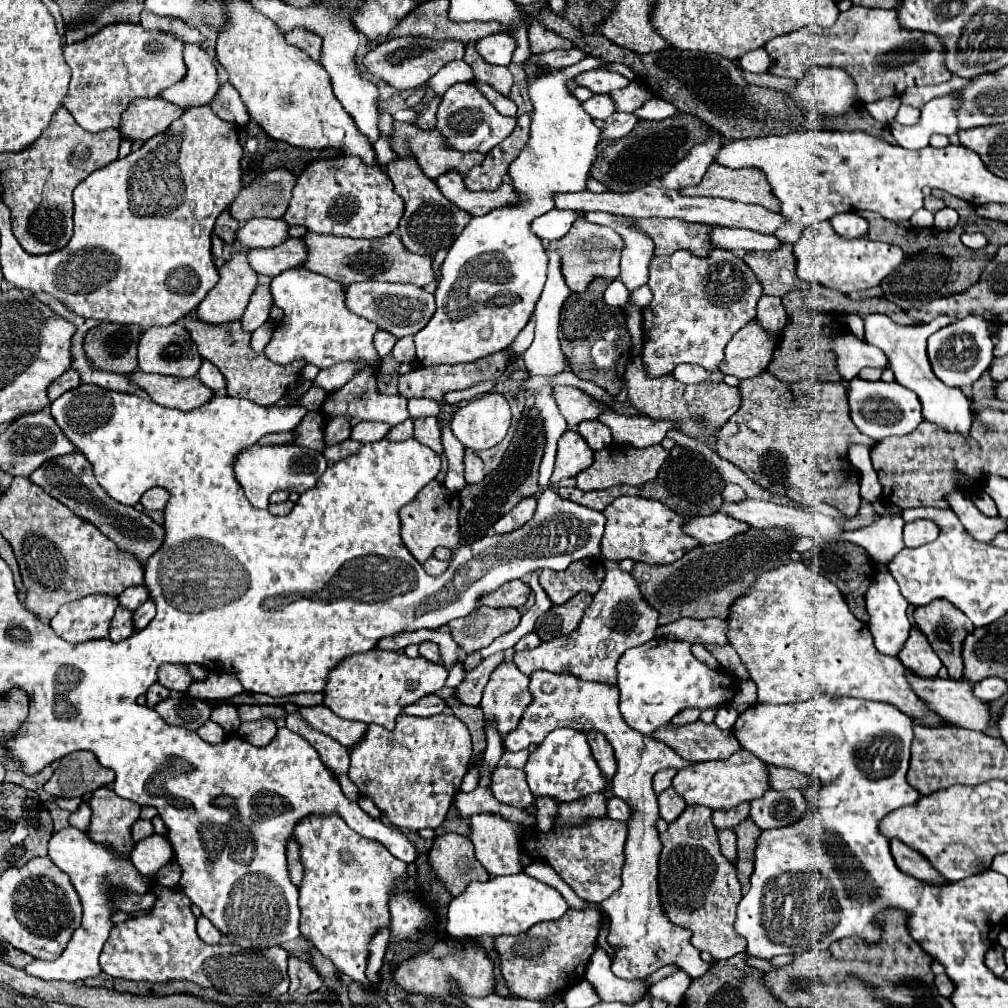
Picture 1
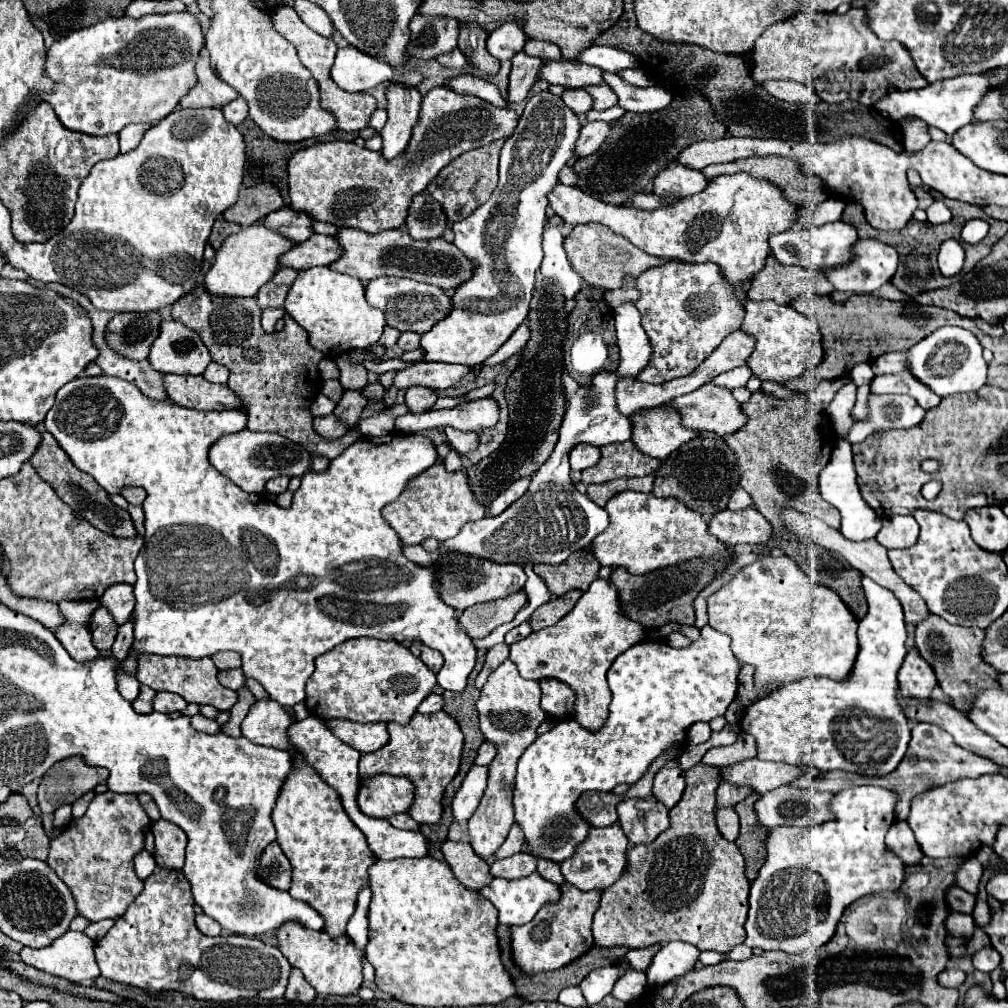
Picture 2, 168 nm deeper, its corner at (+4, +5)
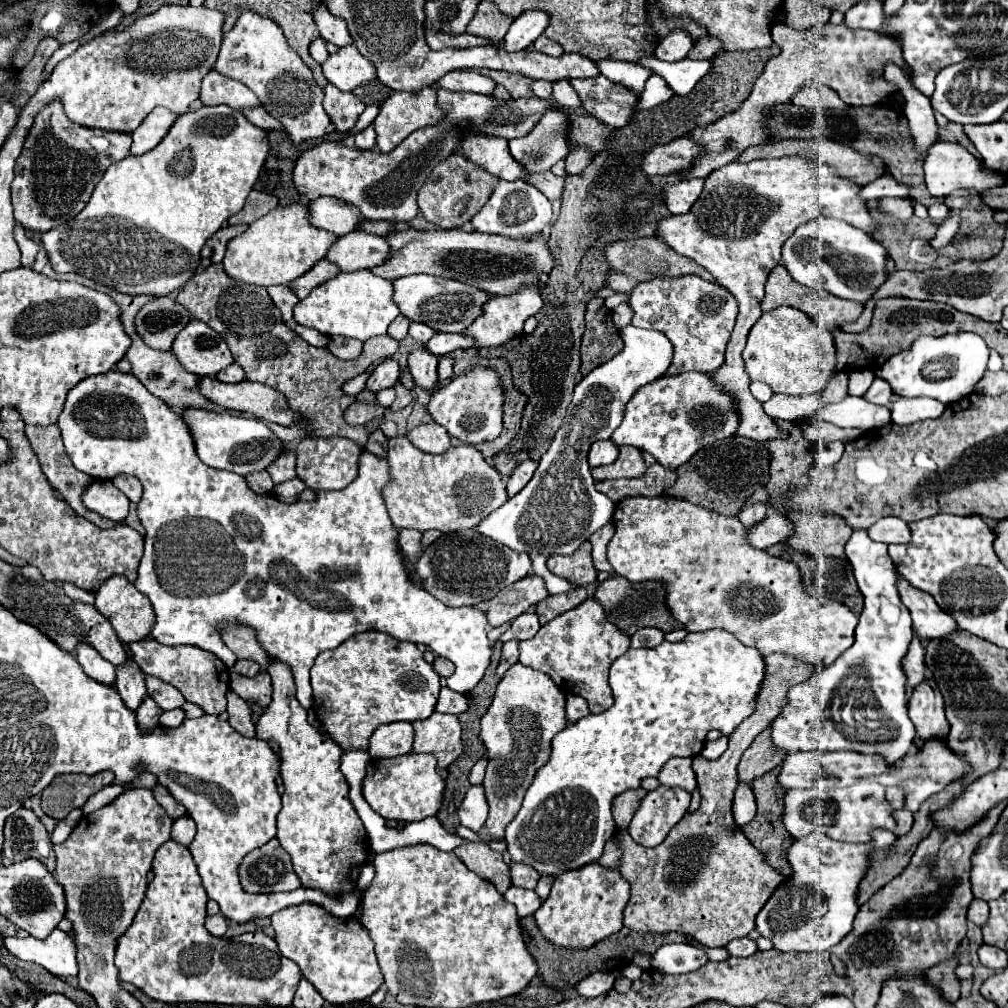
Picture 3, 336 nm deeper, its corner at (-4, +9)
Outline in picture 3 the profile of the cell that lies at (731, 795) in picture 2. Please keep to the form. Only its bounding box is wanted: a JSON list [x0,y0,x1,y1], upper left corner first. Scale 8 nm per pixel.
[737,729,785,785]

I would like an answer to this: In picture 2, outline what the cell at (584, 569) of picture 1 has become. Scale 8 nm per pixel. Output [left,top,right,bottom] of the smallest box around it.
[535,551,599,595]

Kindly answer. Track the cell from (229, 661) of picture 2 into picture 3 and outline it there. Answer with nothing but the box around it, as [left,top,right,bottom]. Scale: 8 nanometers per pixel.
[223,625,269,671]

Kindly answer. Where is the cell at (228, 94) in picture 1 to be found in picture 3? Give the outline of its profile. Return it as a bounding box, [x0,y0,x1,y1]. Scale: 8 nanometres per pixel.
[243,105,283,131]

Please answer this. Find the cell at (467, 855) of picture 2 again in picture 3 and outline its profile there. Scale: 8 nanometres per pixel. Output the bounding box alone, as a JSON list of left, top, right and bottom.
[455,841,511,893]

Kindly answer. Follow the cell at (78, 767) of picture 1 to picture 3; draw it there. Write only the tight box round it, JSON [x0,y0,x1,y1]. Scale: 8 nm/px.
[41,771,115,819]

